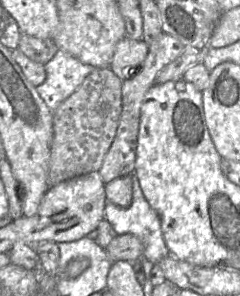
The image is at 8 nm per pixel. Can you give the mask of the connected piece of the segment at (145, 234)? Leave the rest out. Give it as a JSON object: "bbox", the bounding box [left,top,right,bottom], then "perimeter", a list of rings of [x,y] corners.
{"bbox":[104,172,170,264],"perimeter":[[[135,172],[132,174],[132,180],[133,195],[131,205],[127,208],[121,208],[107,201],[104,208],[104,218],[111,224],[117,235],[132,234],[138,237],[144,247],[143,256],[152,264],[156,264],[170,255],[170,252],[163,237],[160,218],[145,199]]]}

